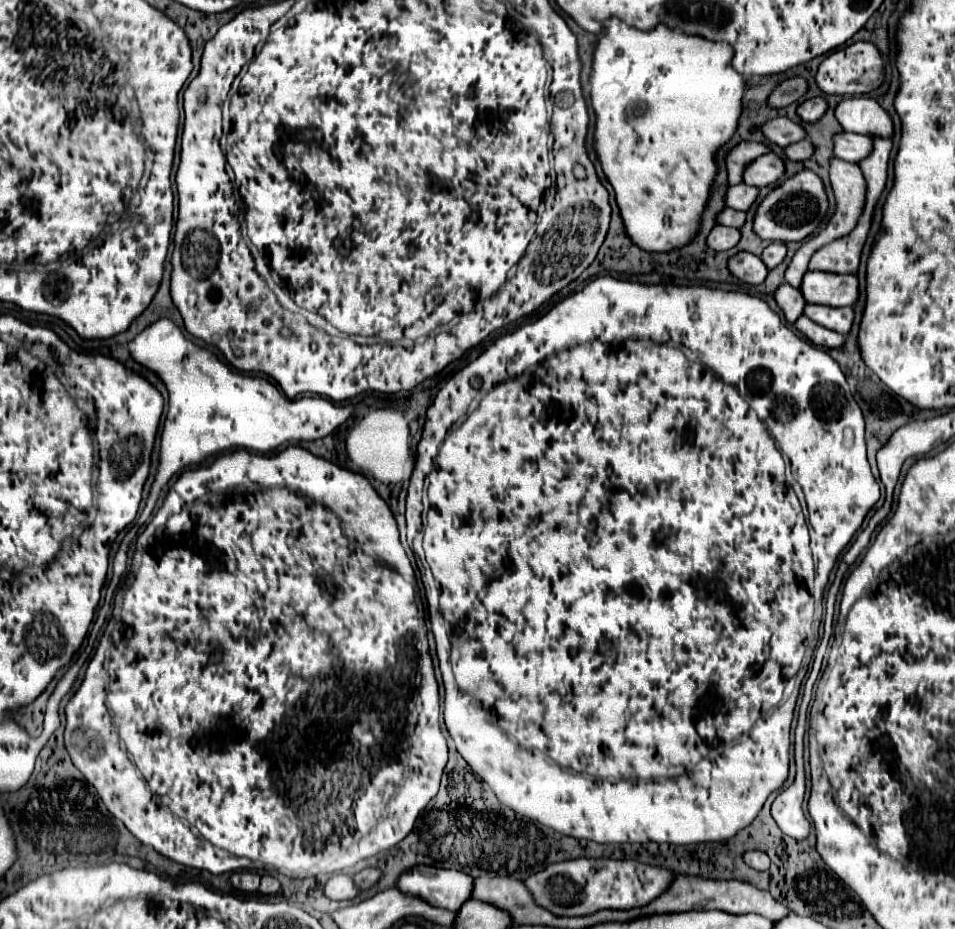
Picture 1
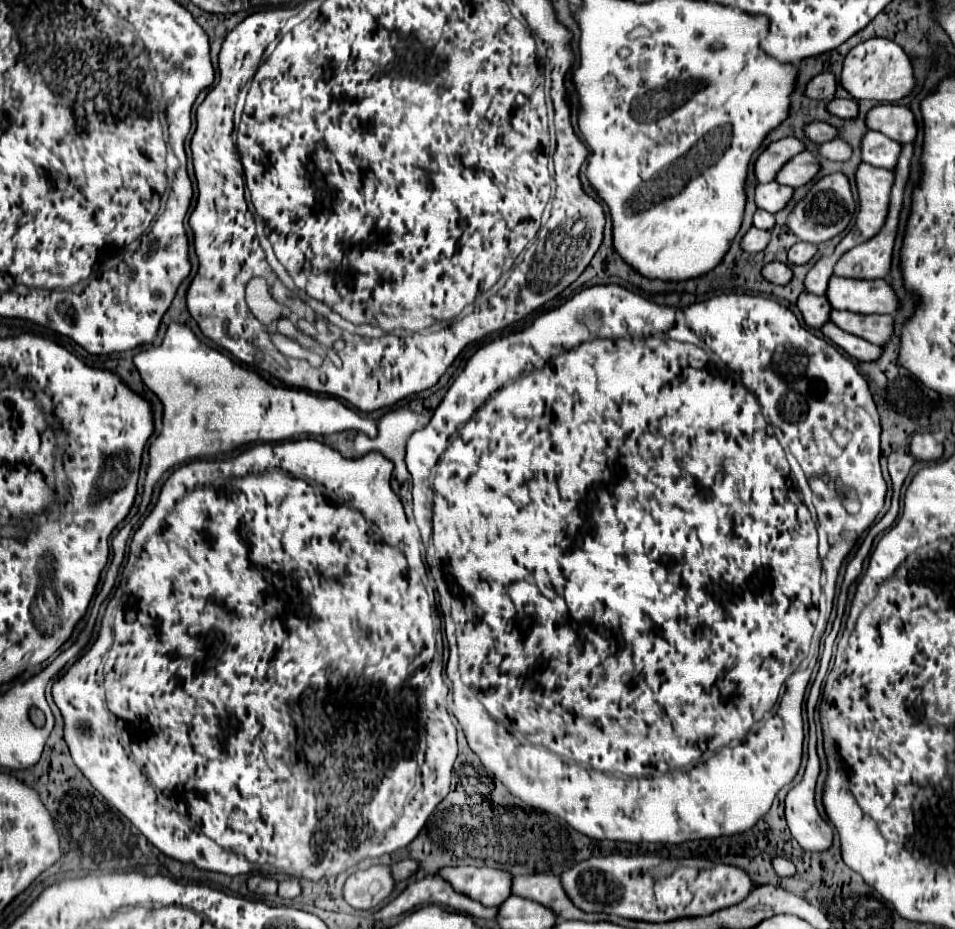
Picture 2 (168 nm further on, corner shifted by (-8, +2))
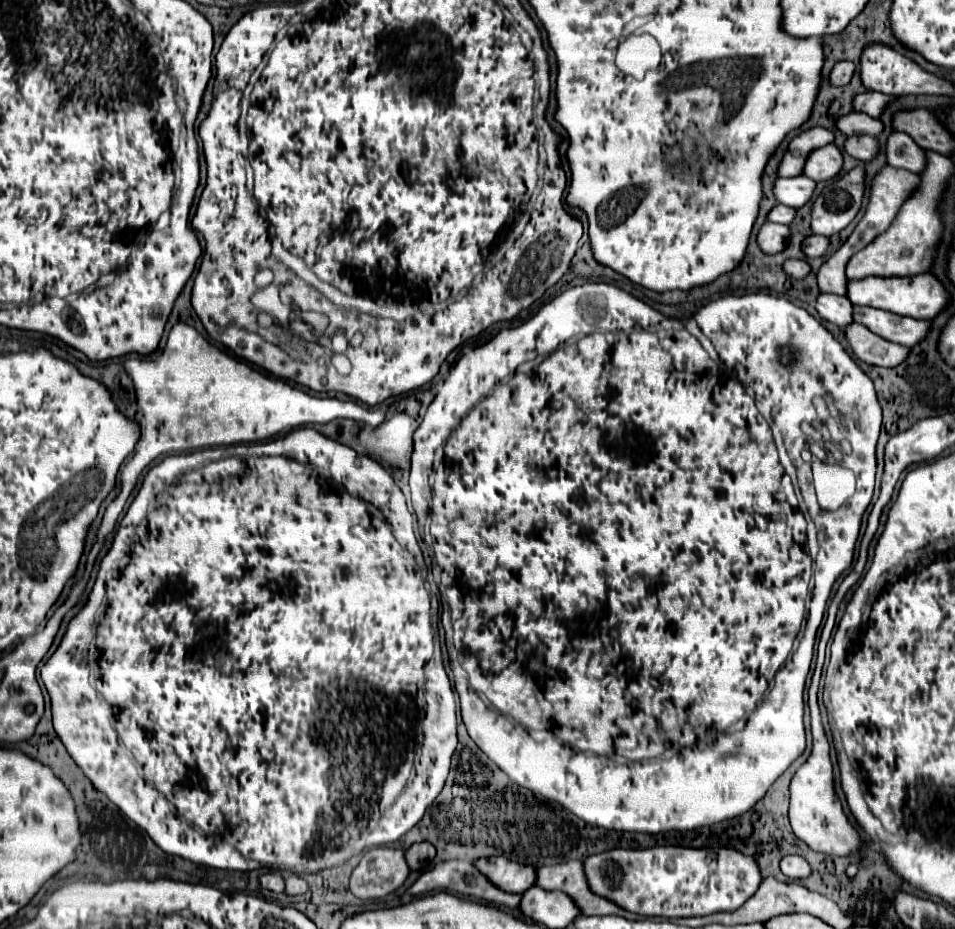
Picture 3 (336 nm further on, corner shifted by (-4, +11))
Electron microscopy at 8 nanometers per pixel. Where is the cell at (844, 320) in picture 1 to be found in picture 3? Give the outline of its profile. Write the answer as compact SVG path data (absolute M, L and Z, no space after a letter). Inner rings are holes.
M852 307L852 317L856 323L868 327L872 333L880 335L886 341L912 347L922 341L928 331L928 321L918 321L912 317L900 317L890 311L874 309L874 307Z

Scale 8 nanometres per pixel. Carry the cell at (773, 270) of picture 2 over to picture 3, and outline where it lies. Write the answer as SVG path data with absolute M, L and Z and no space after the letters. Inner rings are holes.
M786 259L782 267L784 267L784 273L794 279L804 279L810 273L810 265L800 259Z

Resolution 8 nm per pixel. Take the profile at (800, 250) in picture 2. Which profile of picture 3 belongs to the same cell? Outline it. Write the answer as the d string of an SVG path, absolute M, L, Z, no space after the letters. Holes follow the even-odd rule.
M810 235L802 241L802 251L806 257L820 257L828 249L828 237L824 235Z

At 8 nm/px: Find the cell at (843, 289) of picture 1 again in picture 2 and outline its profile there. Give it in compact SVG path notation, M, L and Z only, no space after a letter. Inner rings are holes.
M832 276L826 296L832 308L860 314L894 314L900 308L900 300L886 280L858 282Z

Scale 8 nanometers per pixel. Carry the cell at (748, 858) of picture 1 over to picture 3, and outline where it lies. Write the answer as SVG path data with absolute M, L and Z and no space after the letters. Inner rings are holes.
M786 855L786 857L782 857L780 869L782 869L782 873L786 877L792 877L792 879L802 879L802 877L810 875L810 865L800 855Z

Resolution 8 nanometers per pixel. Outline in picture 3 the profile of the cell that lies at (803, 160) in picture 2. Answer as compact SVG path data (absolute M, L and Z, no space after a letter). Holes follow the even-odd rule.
M824 145L820 149L814 149L806 163L802 175L814 181L826 181L832 179L842 167L842 153L836 145Z

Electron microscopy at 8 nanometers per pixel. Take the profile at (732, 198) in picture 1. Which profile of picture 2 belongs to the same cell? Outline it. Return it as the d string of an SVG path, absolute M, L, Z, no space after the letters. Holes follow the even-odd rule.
M770 182L770 184L758 184L756 186L756 206L764 208L772 214L780 212L786 208L786 204L790 202L794 194L794 188L790 186L782 186L778 182Z

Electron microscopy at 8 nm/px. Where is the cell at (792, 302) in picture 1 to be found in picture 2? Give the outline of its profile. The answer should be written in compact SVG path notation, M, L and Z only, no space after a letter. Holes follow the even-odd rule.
M804 292L798 298L798 308L804 314L806 324L812 328L822 328L826 322L830 322L832 306L830 306L828 298L824 298L824 296Z

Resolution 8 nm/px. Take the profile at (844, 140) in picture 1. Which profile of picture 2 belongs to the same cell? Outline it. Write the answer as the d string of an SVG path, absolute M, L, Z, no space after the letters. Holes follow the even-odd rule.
M870 130L862 138L862 160L872 166L894 170L894 166L898 166L900 152L902 152L902 144L886 138L880 132Z

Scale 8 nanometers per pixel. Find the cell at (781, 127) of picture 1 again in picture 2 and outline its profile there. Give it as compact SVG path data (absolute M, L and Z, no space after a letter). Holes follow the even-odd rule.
M810 122L806 128L804 128L806 136L812 140L812 142L830 142L834 138L838 138L838 130L830 124L824 124L824 122Z

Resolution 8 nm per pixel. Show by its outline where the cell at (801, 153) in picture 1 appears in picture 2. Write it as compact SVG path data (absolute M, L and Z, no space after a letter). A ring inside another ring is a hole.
M832 140L832 142L826 142L820 146L820 154L830 158L830 160L840 160L840 162L846 162L852 158L852 146L844 140Z

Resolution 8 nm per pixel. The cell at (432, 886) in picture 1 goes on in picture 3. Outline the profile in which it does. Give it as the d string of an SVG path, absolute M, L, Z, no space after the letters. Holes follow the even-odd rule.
M506 857L478 859L474 867L498 889L506 893L524 893L526 887L534 885L534 867L510 861Z

